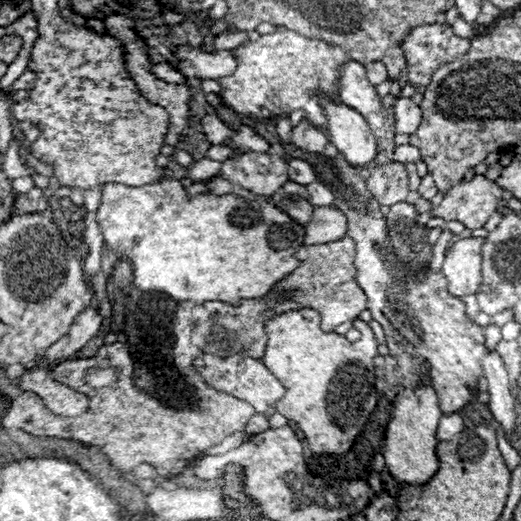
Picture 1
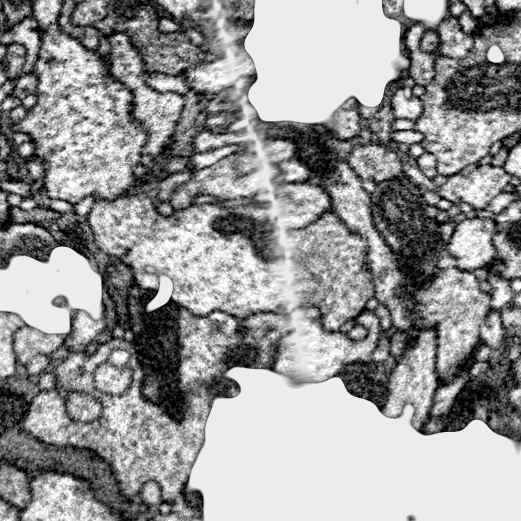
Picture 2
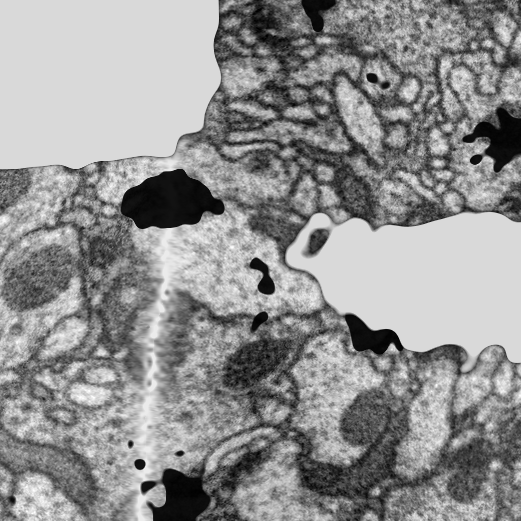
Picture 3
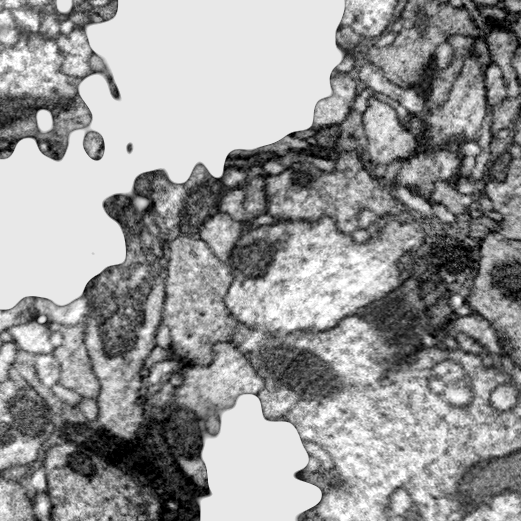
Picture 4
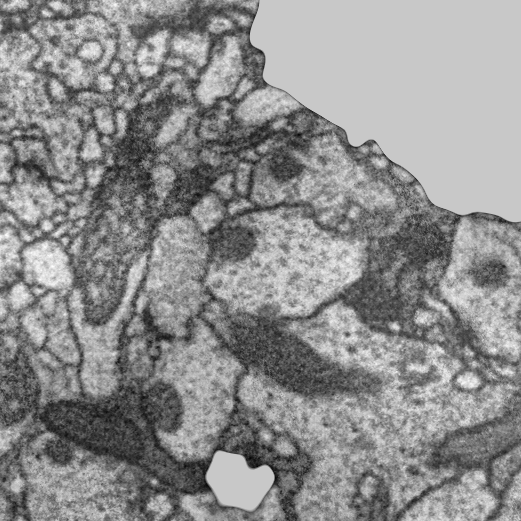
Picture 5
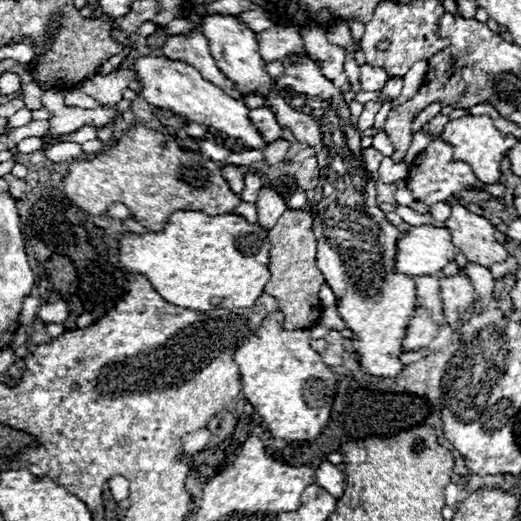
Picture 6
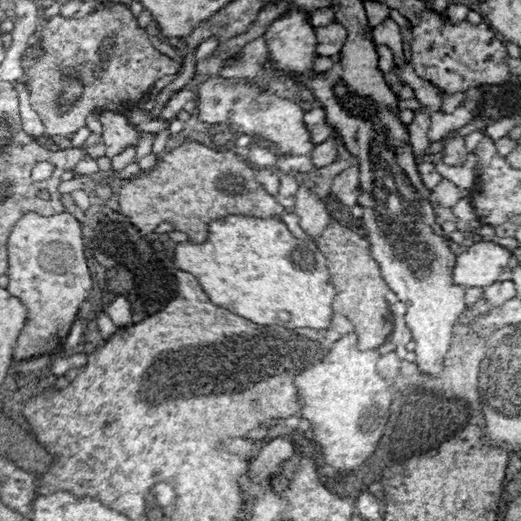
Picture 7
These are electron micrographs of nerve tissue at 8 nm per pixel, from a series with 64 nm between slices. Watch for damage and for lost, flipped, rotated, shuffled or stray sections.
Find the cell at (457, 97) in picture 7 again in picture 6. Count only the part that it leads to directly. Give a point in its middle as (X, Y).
(392, 88)

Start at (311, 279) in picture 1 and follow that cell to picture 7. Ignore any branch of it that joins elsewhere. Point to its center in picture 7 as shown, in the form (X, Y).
(361, 295)

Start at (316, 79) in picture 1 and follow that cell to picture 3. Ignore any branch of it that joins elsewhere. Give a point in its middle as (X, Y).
(332, 61)

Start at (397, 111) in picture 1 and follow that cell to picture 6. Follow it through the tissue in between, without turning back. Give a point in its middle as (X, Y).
(367, 118)

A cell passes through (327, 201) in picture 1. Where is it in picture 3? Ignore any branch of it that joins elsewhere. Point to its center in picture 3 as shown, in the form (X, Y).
(330, 197)

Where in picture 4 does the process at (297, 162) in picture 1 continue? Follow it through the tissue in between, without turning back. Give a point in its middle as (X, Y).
(232, 178)

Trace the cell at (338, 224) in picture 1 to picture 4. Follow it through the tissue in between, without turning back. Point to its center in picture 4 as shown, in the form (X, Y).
(218, 233)

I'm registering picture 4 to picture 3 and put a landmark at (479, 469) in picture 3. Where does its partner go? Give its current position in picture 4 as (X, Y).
(66, 444)

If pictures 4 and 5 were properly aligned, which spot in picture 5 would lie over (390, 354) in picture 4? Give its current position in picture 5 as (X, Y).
(365, 343)

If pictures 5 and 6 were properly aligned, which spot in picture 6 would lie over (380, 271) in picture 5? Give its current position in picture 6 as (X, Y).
(96, 261)

